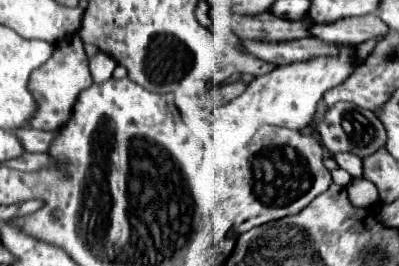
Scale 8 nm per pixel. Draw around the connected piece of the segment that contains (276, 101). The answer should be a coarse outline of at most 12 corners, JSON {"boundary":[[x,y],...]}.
{"boundary":[[356,47],[280,65],[194,133],[234,151],[262,123],[300,131],[354,71]]}

